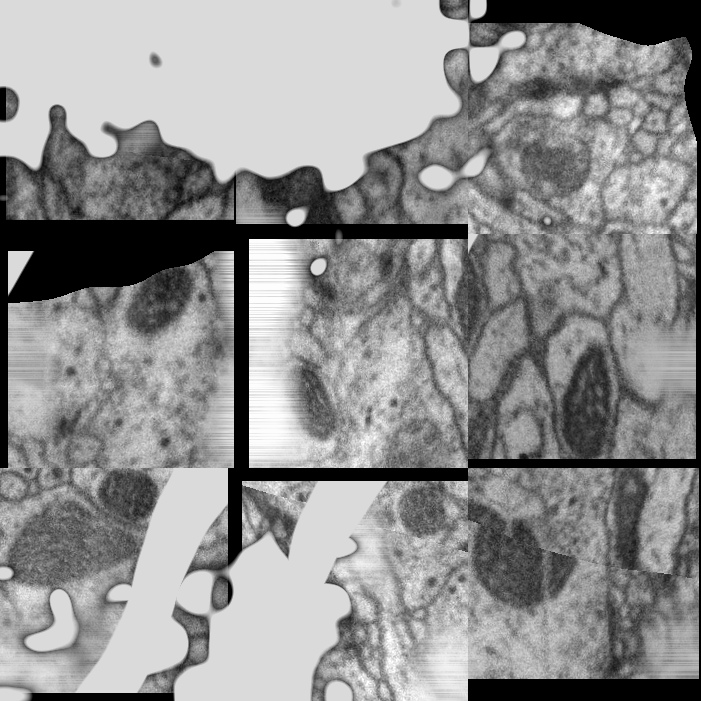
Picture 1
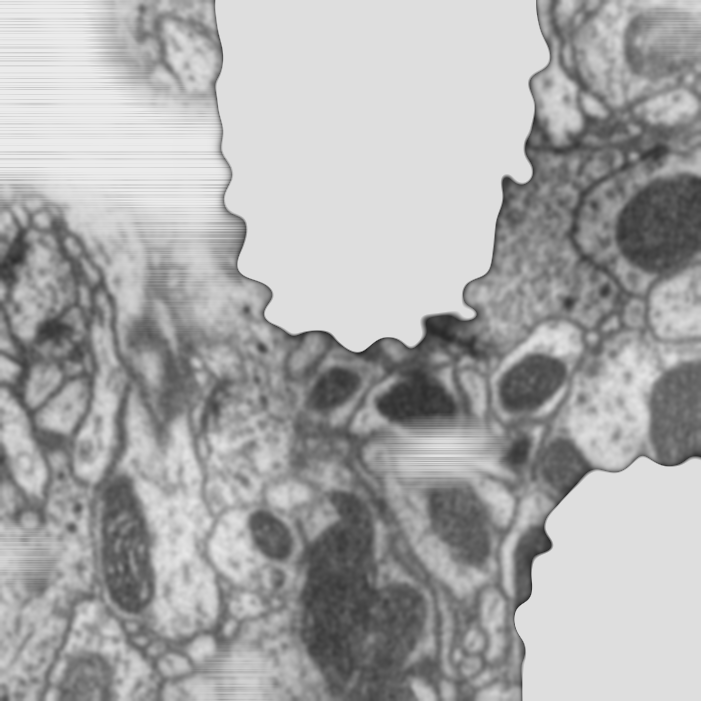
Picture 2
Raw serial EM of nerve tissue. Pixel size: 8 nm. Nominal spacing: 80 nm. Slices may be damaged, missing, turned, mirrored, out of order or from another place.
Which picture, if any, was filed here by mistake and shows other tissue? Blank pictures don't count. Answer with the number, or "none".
none

